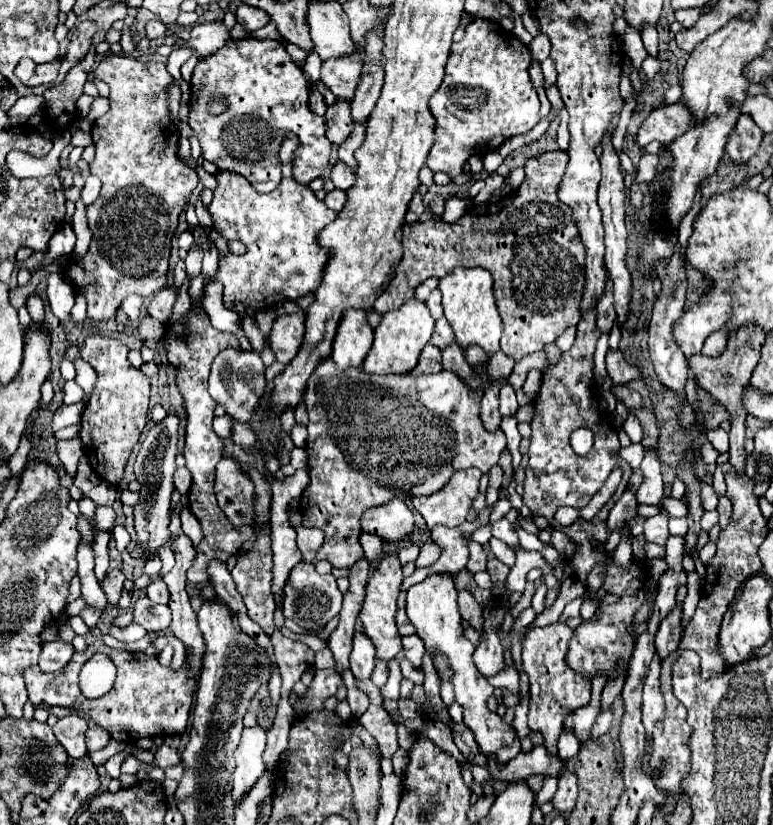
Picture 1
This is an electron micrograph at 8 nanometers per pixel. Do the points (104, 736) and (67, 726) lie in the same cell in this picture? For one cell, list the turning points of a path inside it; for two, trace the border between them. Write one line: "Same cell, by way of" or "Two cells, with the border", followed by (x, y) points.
Two cells, with the border (87, 753), (85, 734), (91, 724)

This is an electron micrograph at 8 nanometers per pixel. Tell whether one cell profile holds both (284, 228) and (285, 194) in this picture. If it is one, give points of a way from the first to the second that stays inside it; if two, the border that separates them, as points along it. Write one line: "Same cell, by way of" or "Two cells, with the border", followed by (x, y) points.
Same cell, by way of (287, 211)

